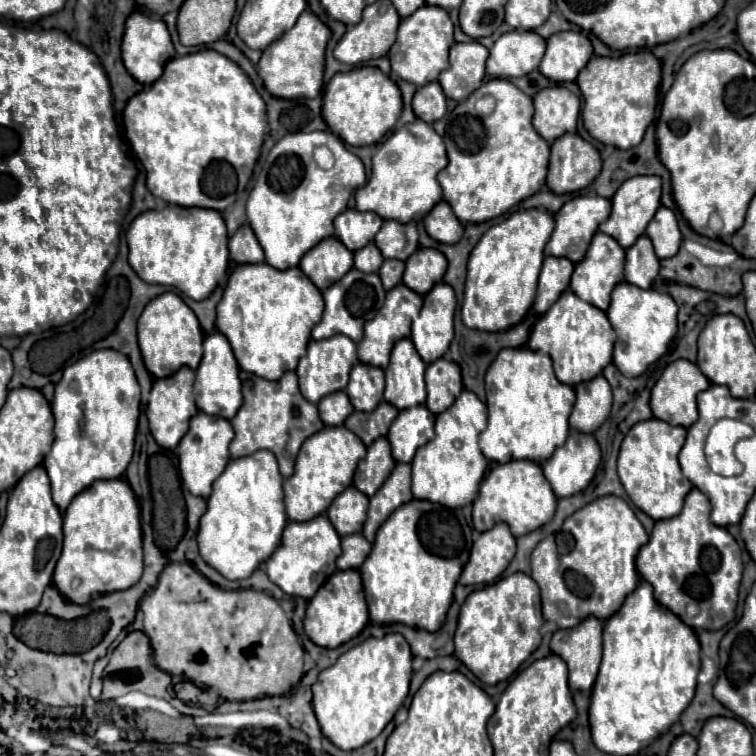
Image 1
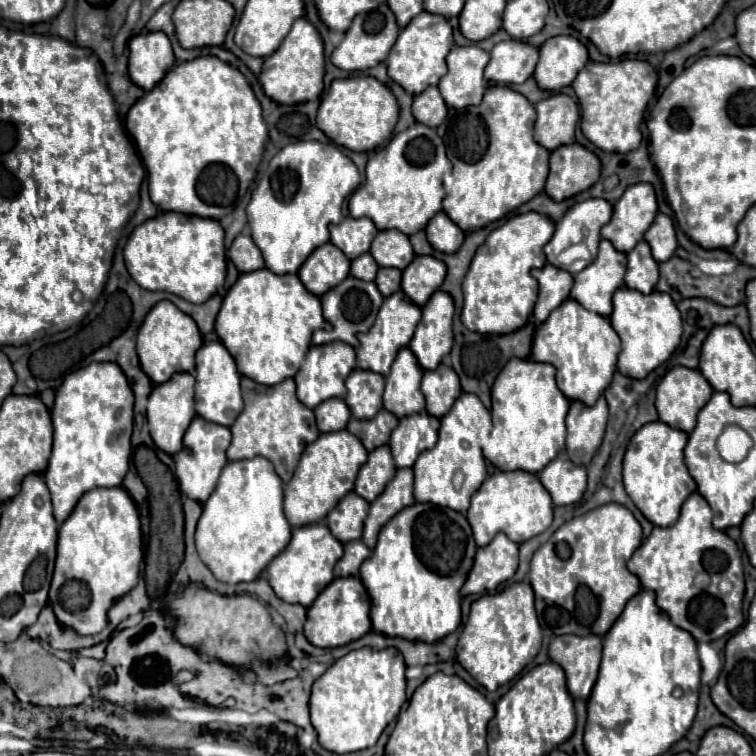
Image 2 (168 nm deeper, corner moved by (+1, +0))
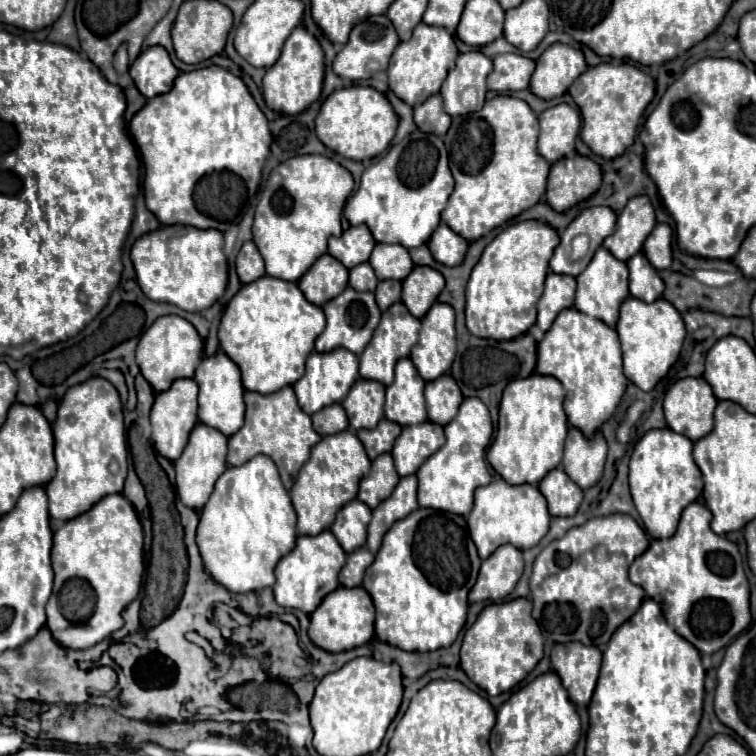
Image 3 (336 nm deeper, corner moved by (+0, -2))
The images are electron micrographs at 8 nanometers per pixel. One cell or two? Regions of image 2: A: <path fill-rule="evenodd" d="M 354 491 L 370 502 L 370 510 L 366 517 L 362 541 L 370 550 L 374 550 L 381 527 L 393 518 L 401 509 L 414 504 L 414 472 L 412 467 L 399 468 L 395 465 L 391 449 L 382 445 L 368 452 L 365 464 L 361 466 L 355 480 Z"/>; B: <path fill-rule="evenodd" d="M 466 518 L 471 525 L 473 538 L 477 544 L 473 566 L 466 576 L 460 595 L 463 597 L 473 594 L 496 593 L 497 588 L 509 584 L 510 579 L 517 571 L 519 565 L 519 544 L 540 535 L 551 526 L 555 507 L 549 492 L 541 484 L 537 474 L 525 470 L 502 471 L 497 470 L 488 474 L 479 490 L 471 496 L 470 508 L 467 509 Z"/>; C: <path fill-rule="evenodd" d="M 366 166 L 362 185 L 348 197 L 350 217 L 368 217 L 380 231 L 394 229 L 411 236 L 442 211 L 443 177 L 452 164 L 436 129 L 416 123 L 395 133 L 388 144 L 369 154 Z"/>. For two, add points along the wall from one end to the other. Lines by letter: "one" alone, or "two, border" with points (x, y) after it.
A: two, border (398, 469), (380, 494), (370, 502)
B: two, border (517, 545), (502, 531), (499, 531), (486, 544), (477, 547)
C: one

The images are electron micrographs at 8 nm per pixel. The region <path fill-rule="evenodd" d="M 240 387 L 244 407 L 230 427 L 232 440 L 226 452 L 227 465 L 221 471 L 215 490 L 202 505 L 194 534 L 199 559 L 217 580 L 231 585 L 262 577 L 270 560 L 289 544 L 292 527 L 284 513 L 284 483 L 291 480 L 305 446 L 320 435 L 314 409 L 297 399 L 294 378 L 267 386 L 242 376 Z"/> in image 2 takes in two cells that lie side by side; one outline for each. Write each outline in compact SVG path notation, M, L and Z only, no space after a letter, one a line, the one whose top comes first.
M242 376L240 387L244 407L230 427L232 440L226 452L228 461L263 456L273 463L275 472L282 478L283 483L289 482L305 446L313 443L320 435L314 409L308 408L297 399L294 378L267 386Z
M263 456L227 461L215 490L202 505L202 513L196 527L194 540L197 555L217 580L235 585L262 577L266 565L289 544L292 535L291 524L284 513L284 483L275 472L273 463Z

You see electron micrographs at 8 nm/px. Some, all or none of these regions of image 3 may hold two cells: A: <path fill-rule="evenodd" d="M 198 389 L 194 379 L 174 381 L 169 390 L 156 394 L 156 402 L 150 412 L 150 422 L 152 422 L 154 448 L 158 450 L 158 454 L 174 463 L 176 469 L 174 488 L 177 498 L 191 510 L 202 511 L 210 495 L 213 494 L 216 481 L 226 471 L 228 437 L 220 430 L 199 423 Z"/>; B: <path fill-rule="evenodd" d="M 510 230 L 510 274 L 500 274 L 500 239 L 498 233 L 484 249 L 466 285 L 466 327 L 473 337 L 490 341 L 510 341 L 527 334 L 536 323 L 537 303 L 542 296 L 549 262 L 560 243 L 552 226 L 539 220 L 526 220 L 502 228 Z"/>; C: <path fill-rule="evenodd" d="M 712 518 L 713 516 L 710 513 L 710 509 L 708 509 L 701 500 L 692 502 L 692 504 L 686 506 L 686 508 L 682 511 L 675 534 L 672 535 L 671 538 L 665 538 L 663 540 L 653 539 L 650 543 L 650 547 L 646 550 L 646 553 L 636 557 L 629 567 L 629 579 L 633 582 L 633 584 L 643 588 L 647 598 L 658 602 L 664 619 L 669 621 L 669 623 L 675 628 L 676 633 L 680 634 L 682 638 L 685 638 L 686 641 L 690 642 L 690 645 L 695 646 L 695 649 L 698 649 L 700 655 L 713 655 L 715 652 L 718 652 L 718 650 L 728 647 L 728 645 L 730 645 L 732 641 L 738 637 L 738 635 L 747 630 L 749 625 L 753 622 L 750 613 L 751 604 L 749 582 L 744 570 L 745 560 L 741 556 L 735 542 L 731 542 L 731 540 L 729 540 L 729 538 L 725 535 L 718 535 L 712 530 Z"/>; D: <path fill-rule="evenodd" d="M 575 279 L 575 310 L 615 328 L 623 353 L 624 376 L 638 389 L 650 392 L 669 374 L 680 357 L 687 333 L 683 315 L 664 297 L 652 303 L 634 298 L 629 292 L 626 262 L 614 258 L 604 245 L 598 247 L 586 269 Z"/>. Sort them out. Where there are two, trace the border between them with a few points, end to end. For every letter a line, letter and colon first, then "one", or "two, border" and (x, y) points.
A: two, border (198, 423), (191, 429), (186, 445), (174, 462)
B: one
C: one
D: two, border (630, 294), (620, 305), (615, 327)

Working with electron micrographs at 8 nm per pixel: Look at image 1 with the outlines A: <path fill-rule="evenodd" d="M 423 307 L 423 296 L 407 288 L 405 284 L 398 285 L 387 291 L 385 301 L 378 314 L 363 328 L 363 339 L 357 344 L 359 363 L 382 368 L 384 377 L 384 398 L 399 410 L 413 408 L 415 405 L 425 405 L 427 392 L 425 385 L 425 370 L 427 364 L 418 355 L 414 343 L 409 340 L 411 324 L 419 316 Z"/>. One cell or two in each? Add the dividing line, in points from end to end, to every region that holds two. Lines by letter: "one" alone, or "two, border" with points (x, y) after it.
A: two, border (408, 338), (402, 338), (391, 349), (389, 362), (384, 370)

